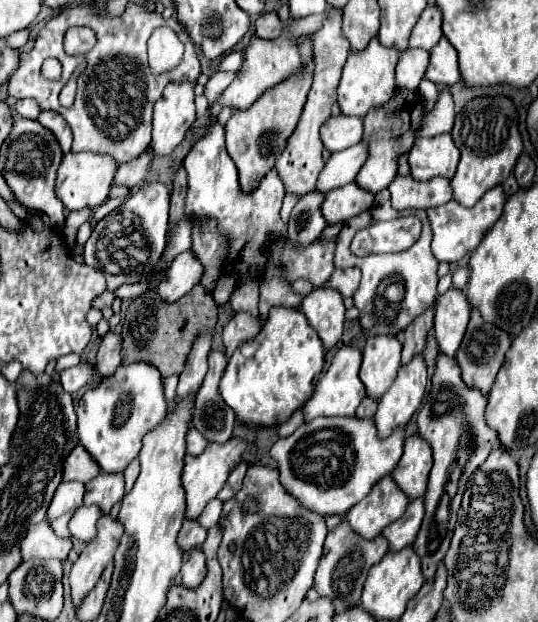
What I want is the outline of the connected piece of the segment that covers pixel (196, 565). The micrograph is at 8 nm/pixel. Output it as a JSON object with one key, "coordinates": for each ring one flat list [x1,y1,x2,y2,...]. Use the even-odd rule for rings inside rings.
{"coordinates":[[193,547,187,553,189,553,189,559,181,565,181,577,183,577,183,585,193,589,203,581,203,575,207,573,205,553,203,553,203,547]]}

